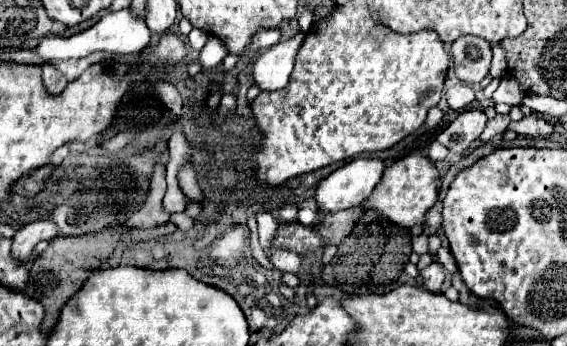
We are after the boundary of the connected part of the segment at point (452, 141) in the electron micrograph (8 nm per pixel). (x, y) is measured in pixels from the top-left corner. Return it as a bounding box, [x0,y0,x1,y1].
[437,110,487,154]

